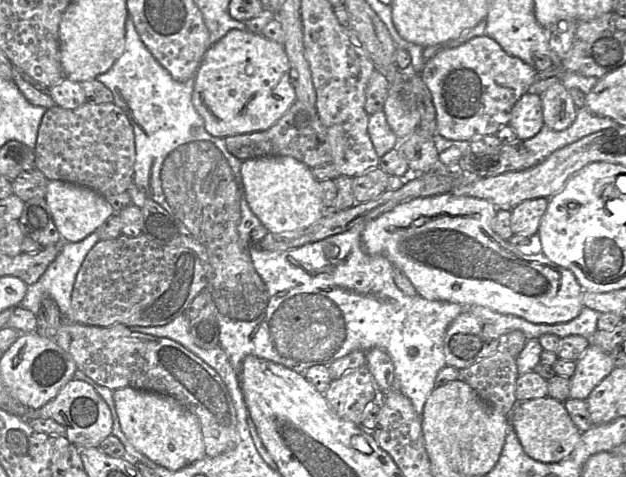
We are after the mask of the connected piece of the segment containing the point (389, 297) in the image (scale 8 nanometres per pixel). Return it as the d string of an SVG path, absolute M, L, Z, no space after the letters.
M128 16L125 22L124 52L107 72L98 75L96 79L111 90L114 103L126 113L133 127L135 136L135 163L133 182L145 191L148 198L154 200L171 215L181 234L181 246L189 248L195 252L205 267L207 285L203 292L207 294L207 303L211 304L217 319L220 335L219 346L226 353L232 368L236 372L240 371L242 361L245 357L254 356L256 358L284 366L287 369L304 376L306 371L311 367L328 367L337 359L344 357L355 350L369 351L373 348L380 348L390 356L393 362L395 388L410 401L419 416L426 395L434 387L435 377L438 371L447 365L445 363L443 353L443 343L447 328L462 313L470 313L473 316L483 320L485 323L492 325L496 329L498 335L505 335L511 331L520 330L525 334L526 339L536 337L543 332L551 332L558 336L577 333L583 334L589 338L596 331L597 317L598 314L602 312L598 312L586 306L581 308L577 316L566 321L554 323L533 323L518 316L495 312L487 307L468 306L446 301L430 301L422 298L419 295L413 297L407 296L395 284L394 266L392 263L385 256L370 255L364 251L362 247L361 234L366 223L360 223L359 225L344 233L333 235L324 240L308 243L301 247L293 248L287 251L259 250L258 245L255 245L251 242L250 236L251 232L255 228L262 225L262 223L253 213L245 198L241 176L241 165L243 161L237 159L228 151L224 138L212 136L206 131L204 120L196 111L192 103L195 76L184 82L178 82L174 80L170 73L159 64L159 62L153 57L153 55L144 45L136 31L132 18Z

